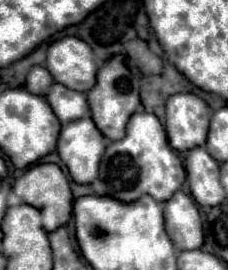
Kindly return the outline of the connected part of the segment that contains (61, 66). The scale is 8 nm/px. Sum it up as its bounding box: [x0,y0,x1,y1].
[45,37,97,93]

